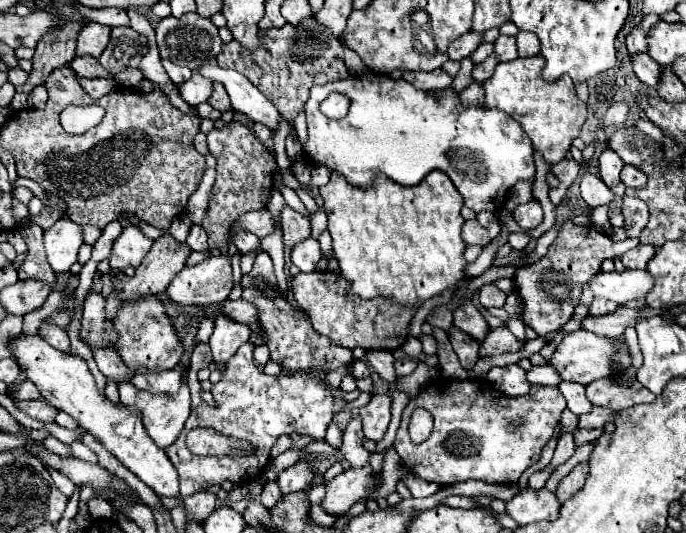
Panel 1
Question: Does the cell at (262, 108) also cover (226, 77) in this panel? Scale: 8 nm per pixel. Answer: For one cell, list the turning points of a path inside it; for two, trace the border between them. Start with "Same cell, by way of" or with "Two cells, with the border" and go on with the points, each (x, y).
Same cell, by way of (260, 108)

